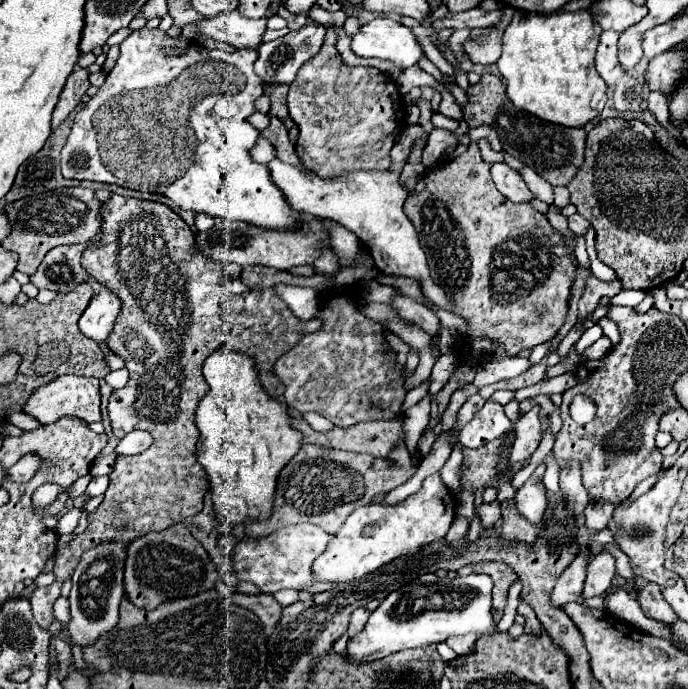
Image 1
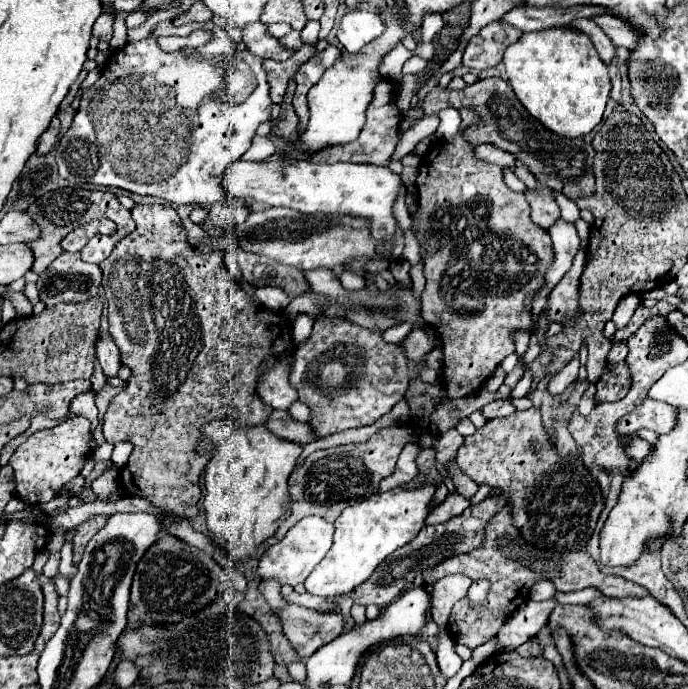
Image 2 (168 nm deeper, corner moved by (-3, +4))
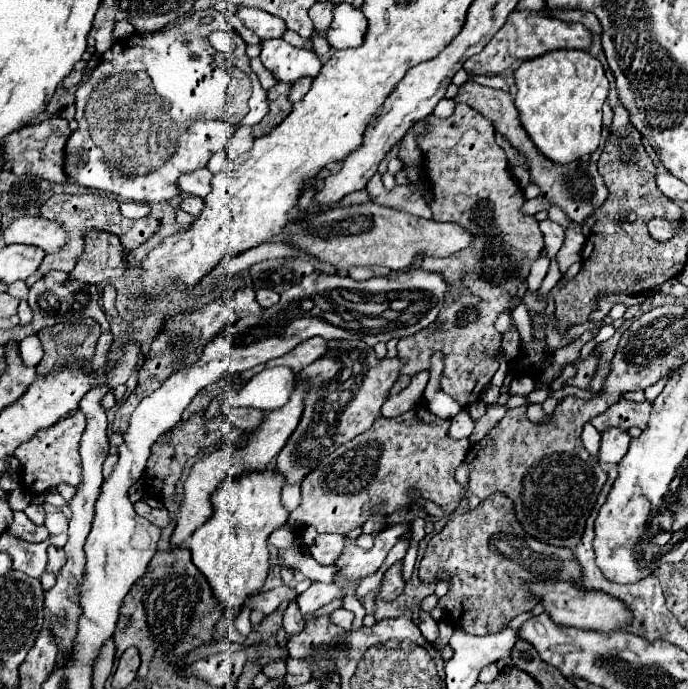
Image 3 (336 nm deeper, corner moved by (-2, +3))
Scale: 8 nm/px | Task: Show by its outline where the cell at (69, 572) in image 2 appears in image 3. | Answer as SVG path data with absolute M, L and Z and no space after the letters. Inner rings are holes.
M53 511L53 513L47 513L47 519L45 519L45 527L49 529L51 535L57 535L57 533L63 533L67 531L67 519L61 511Z

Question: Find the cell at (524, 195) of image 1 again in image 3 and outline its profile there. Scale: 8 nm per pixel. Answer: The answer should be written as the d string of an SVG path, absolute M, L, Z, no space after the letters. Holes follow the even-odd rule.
M547 219L547 221L541 221L541 223L539 223L539 229L541 229L543 237L545 237L545 253L547 253L547 257L553 261L553 259L555 259L555 253L563 247L565 231L563 231L561 225L557 225L557 223L549 221L549 219Z

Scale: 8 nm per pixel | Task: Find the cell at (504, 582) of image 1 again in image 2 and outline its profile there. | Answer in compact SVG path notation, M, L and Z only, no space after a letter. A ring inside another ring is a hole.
M508 506L504 510L500 510L488 522L484 548L470 552L468 556L452 556L452 560L444 560L444 564L438 564L436 568L424 572L424 580L426 580L426 584L434 584L438 578L444 578L448 574L458 574L458 572L470 576L472 580L476 580L476 578L490 580L490 594L488 594L486 604L482 604L480 608L472 608L472 606L464 604L464 600L462 600L462 602L454 604L452 614L450 614L450 622L448 622L450 634L454 636L454 640L458 644L466 644L472 650L478 644L486 642L490 636L494 636L504 626L508 616L520 604L524 604L528 600L528 592L530 592L532 584L536 584L540 580L554 582L558 592L572 592L572 590L582 590L586 586L596 586L606 596L614 596L614 598L640 598L640 596L650 594L644 586L634 584L622 576L610 576L610 574L600 572L588 552L548 554L546 550L534 548L512 526Z

